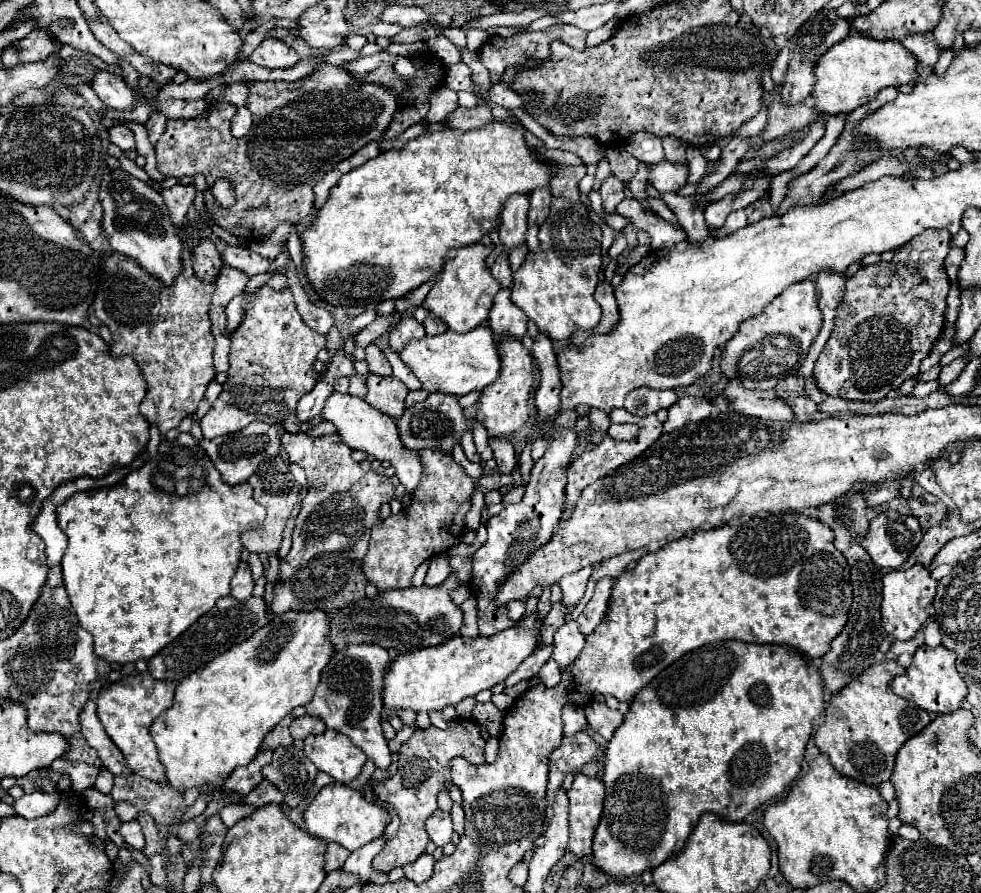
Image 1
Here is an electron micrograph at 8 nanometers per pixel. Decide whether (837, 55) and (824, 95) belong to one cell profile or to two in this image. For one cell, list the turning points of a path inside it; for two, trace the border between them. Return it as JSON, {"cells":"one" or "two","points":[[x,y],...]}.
{"cells":"one","points":[[827,59],[829,95]]}

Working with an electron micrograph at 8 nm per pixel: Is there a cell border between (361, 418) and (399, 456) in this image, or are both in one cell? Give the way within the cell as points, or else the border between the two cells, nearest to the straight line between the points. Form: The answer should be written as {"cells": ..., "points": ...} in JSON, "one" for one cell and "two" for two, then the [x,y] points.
{"cells":"one","points":[[377,419]]}

